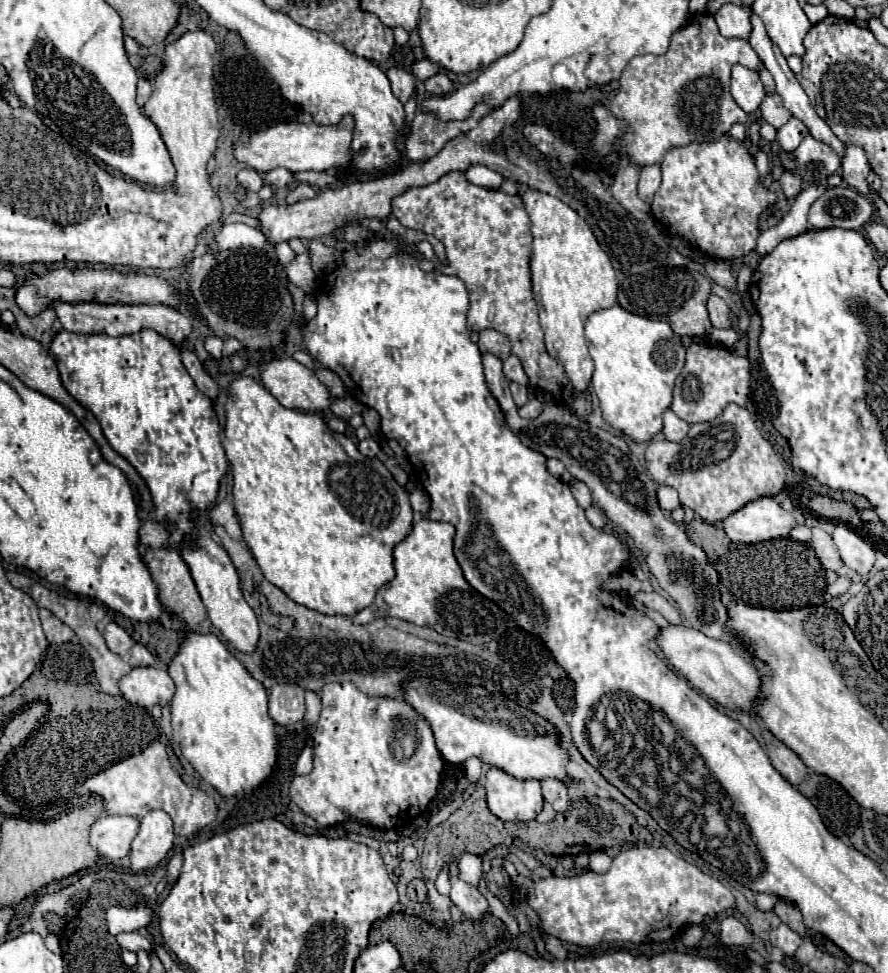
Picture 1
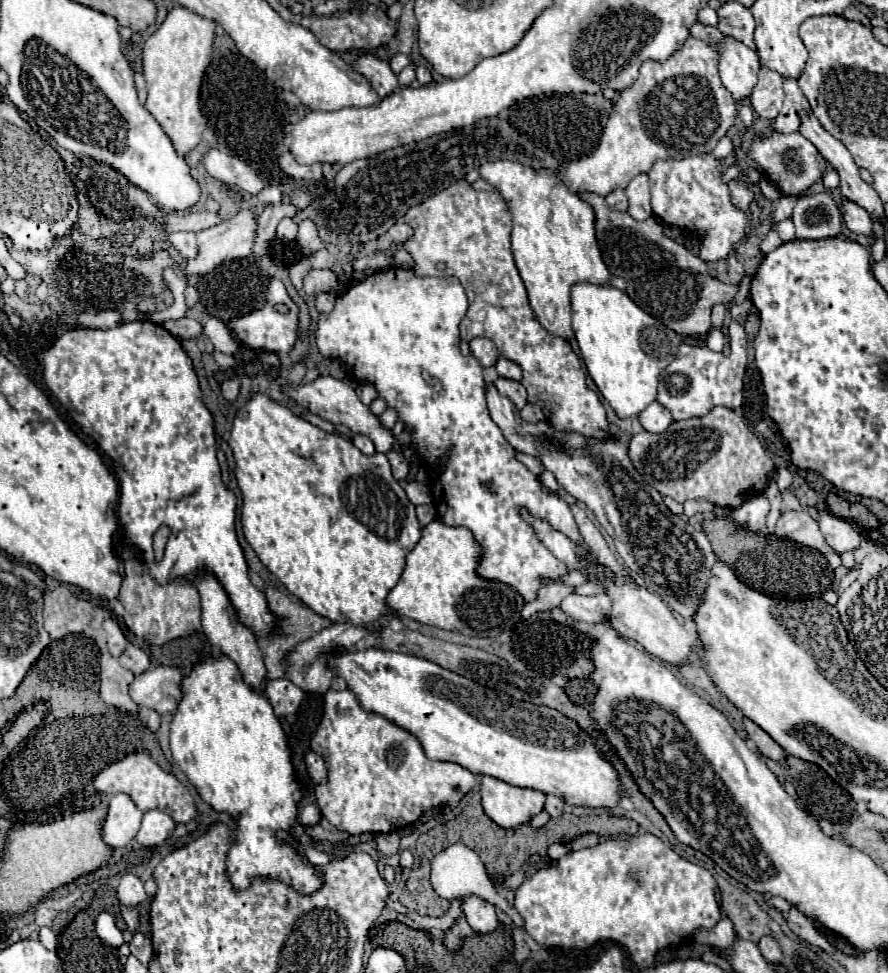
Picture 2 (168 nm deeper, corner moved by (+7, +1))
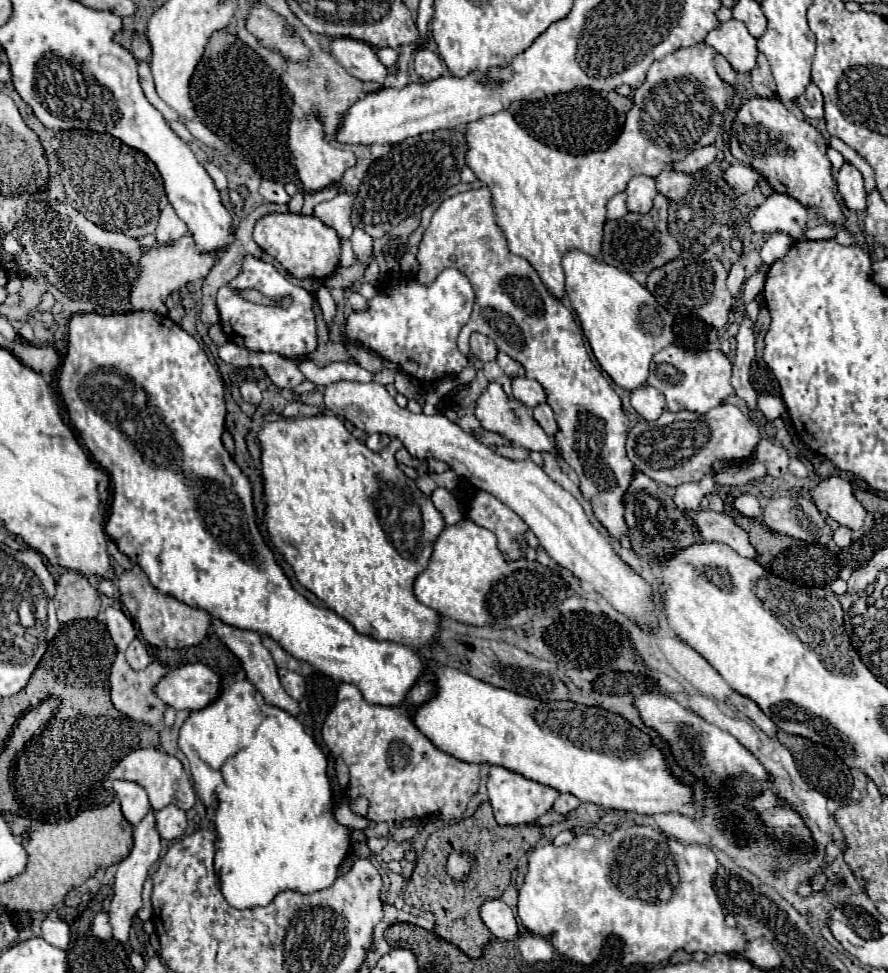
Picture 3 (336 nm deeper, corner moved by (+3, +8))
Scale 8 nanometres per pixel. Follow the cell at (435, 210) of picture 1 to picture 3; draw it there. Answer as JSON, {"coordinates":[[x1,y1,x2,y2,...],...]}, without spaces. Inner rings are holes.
{"coordinates":[[486,187,472,189,466,193,458,193,450,199,446,199,434,213,422,241,420,251,416,255,420,263,418,281,422,285,432,285,432,281,438,277,444,269,458,269,464,273,474,289,476,301,472,309,472,317,462,327,458,335,458,349,462,355,468,355,468,337,472,333,482,333,490,337,498,351,508,353,514,361,518,361,526,369,528,379,536,379,546,389,546,403,554,409,556,421,558,421,558,433,556,433,556,445,562,451,562,459,576,471,580,479,580,493,586,501,590,501,594,517,606,527,610,537,620,543,630,541,628,525,624,521,624,495,630,487,630,481,634,477,634,463,628,459,624,443,628,437,628,417,622,411,622,401,612,389,610,381,596,369,592,363,586,345,584,345,584,333,582,327,576,323,572,311,554,295,548,293,546,285,542,283,540,275,534,271,534,267,508,251,506,237,498,229,494,221,494,209,492,209,492,197]]}

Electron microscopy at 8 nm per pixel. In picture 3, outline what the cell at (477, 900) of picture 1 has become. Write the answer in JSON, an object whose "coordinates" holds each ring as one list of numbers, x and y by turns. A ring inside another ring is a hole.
{"coordinates":[[498,899,486,901,480,909,480,915,496,939,512,941,518,935,518,923,514,919,512,909,506,903,502,903]]}

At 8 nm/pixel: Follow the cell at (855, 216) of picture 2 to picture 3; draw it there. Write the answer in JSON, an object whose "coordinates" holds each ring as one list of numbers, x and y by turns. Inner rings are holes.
{"coordinates":[[844,161,842,169,838,171,836,183,838,183,838,191,850,211,864,211,866,209,866,191,864,191,862,173,854,165]]}

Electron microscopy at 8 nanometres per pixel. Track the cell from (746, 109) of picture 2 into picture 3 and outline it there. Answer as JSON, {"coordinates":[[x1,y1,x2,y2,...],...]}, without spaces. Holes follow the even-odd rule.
{"coordinates":[[716,53,716,71,718,71,718,75,726,81,726,83,730,83,730,85,734,85,736,83,736,75,734,75,734,71,732,71,732,67,730,67,730,63,726,61,726,57,724,55,720,55,720,53]]}

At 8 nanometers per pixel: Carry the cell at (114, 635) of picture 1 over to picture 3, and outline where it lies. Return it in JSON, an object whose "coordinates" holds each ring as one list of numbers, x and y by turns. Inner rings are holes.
{"coordinates":[[108,607,106,609,106,625,112,635,112,641,116,643,118,651,126,651,130,641,136,637,136,629,130,617,124,615,120,607]]}

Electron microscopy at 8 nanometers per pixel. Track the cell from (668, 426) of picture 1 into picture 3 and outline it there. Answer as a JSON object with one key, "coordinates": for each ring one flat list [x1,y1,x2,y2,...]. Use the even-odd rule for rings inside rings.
{"coordinates":[[642,385,634,389,630,393,630,403,646,421,656,421,666,409,666,399,662,397,662,393,658,393,658,389,650,385]]}

